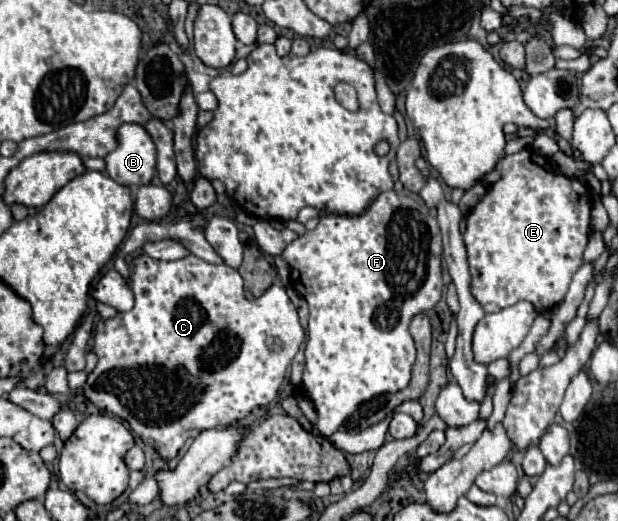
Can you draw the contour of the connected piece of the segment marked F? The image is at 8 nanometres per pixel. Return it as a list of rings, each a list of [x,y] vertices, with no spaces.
[[[388,190],[360,216],[320,216],[320,224],[292,240],[284,248],[282,258],[290,264],[292,286],[310,306],[308,344],[304,350],[306,366],[298,388],[312,400],[318,412],[316,430],[328,438],[358,404],[380,394],[398,392],[410,384],[416,348],[408,324],[424,308],[434,308],[442,296],[440,228],[418,194]]]

